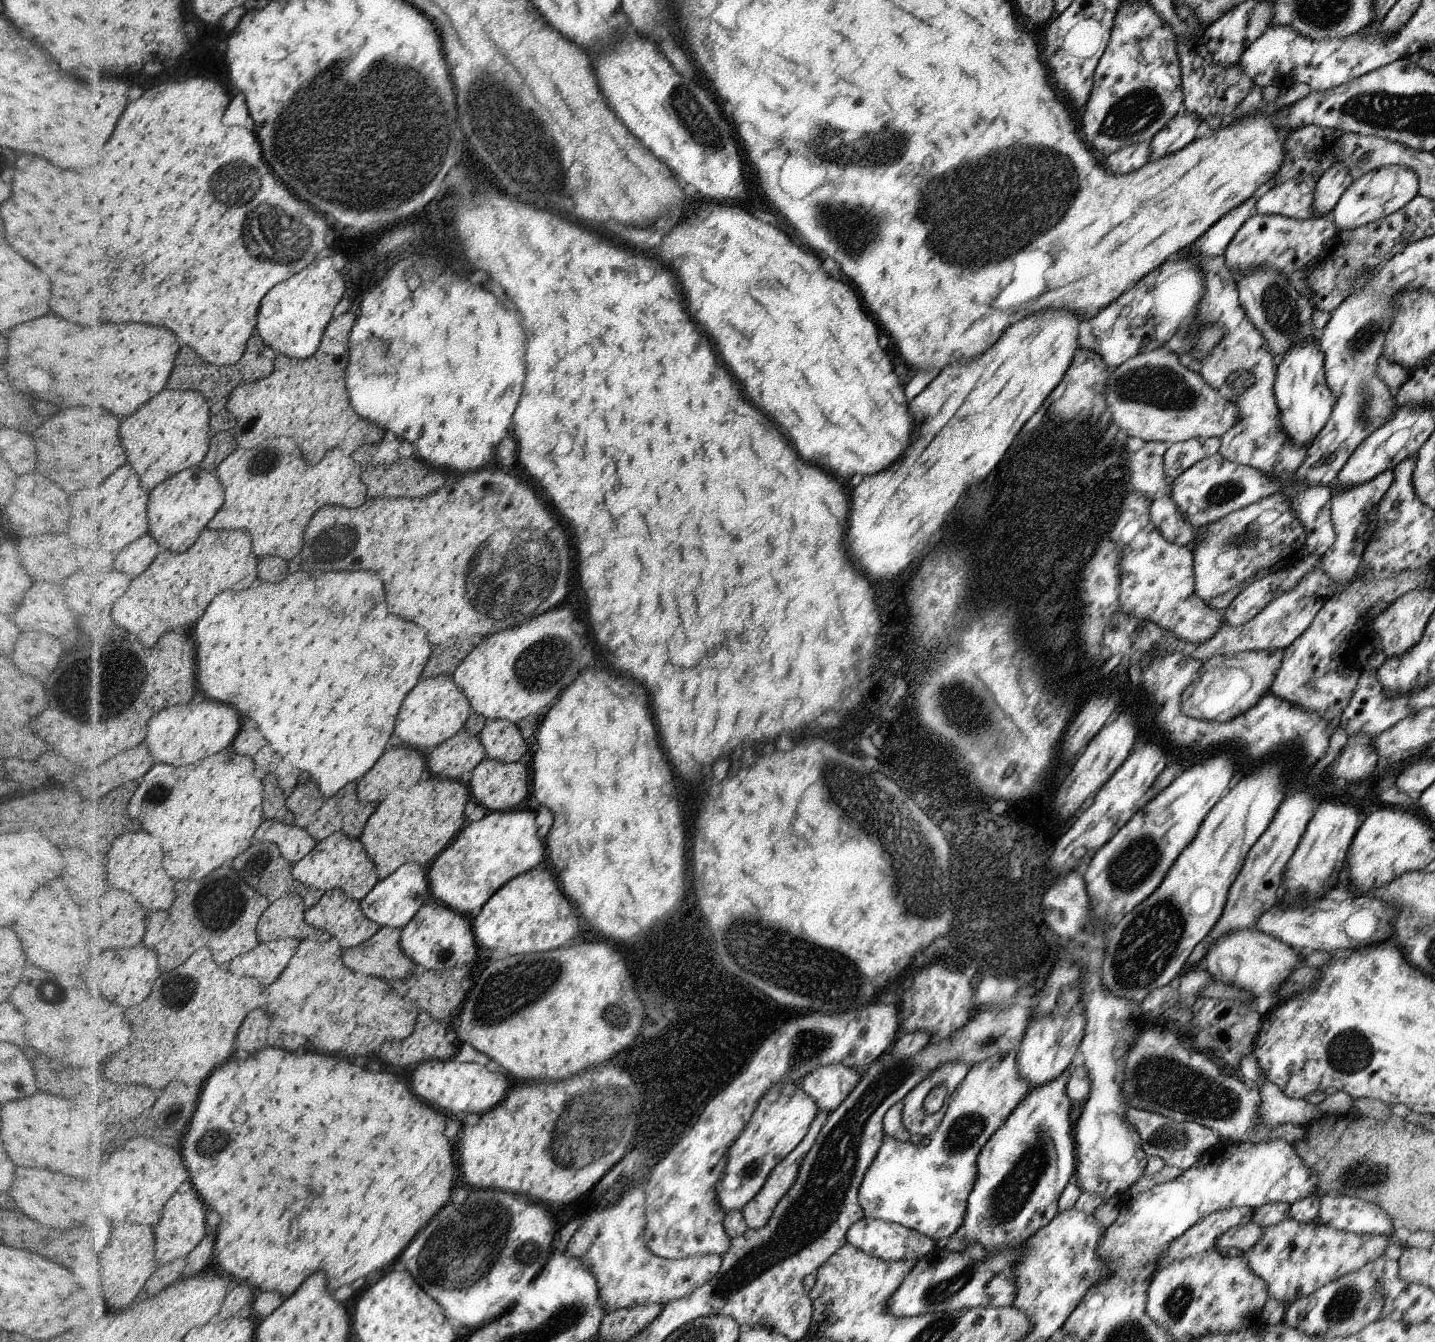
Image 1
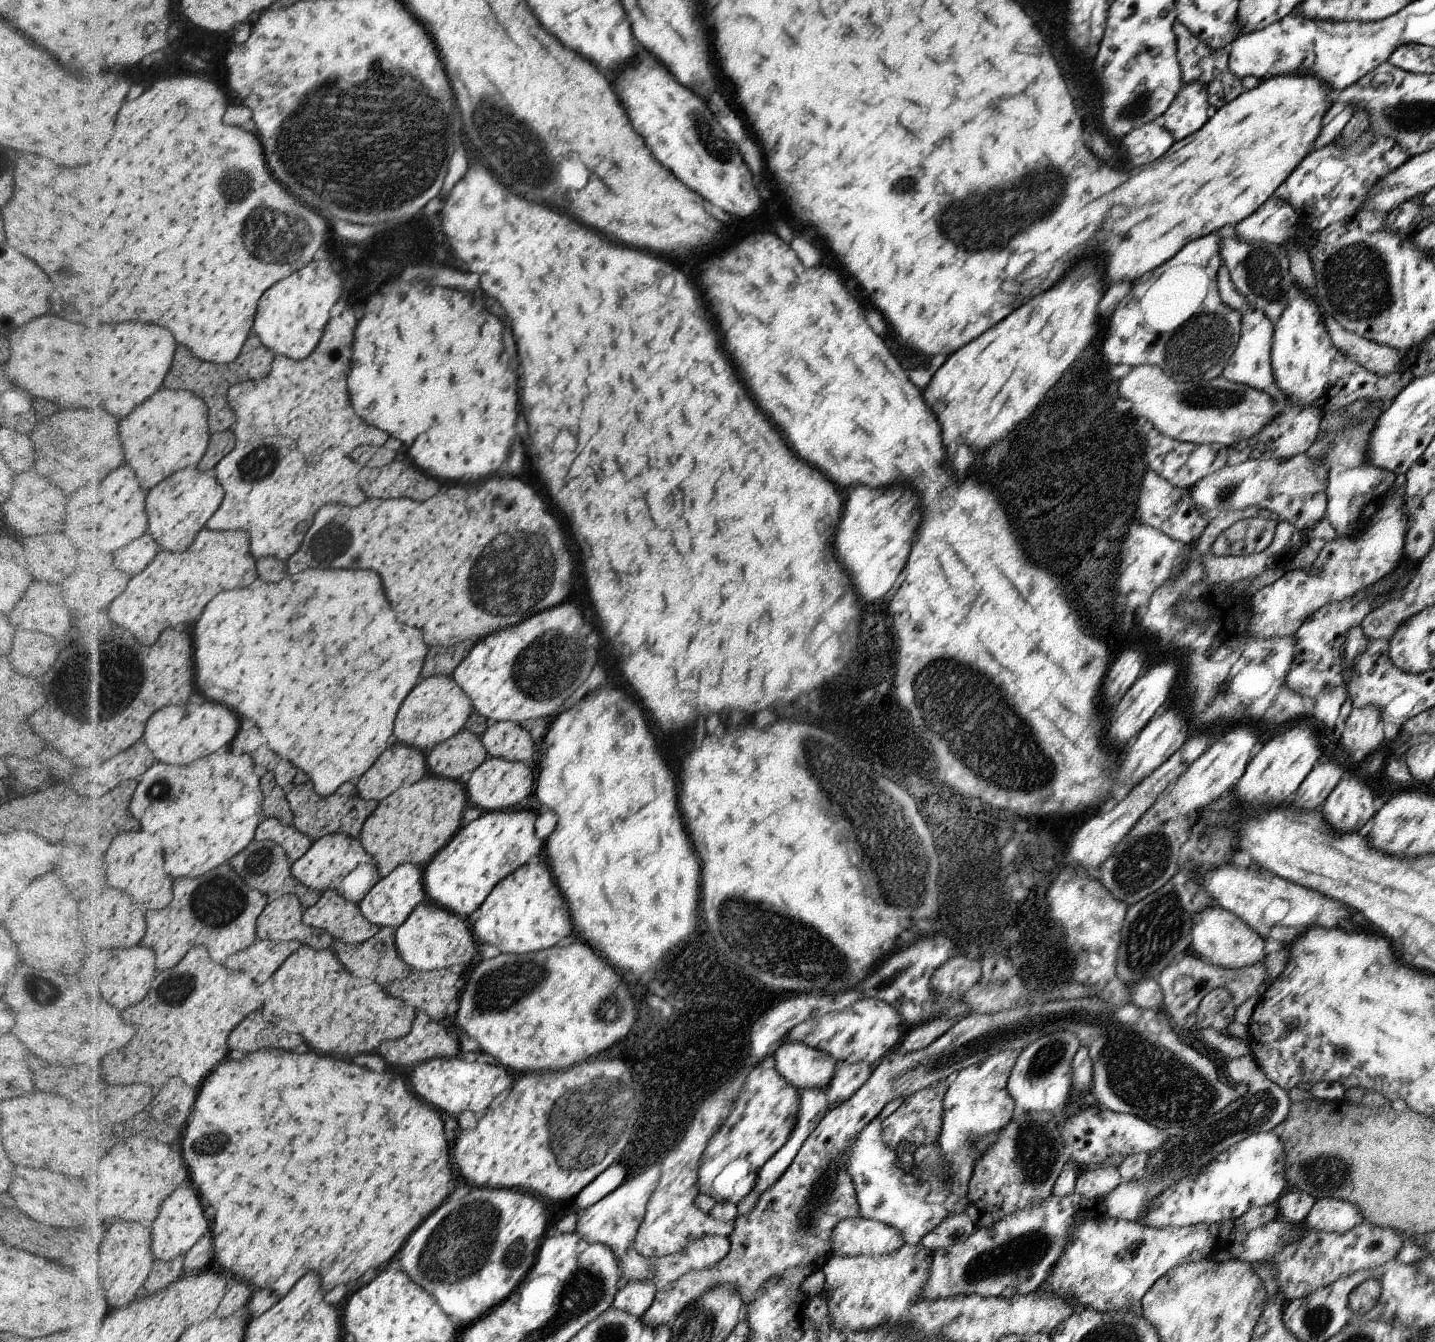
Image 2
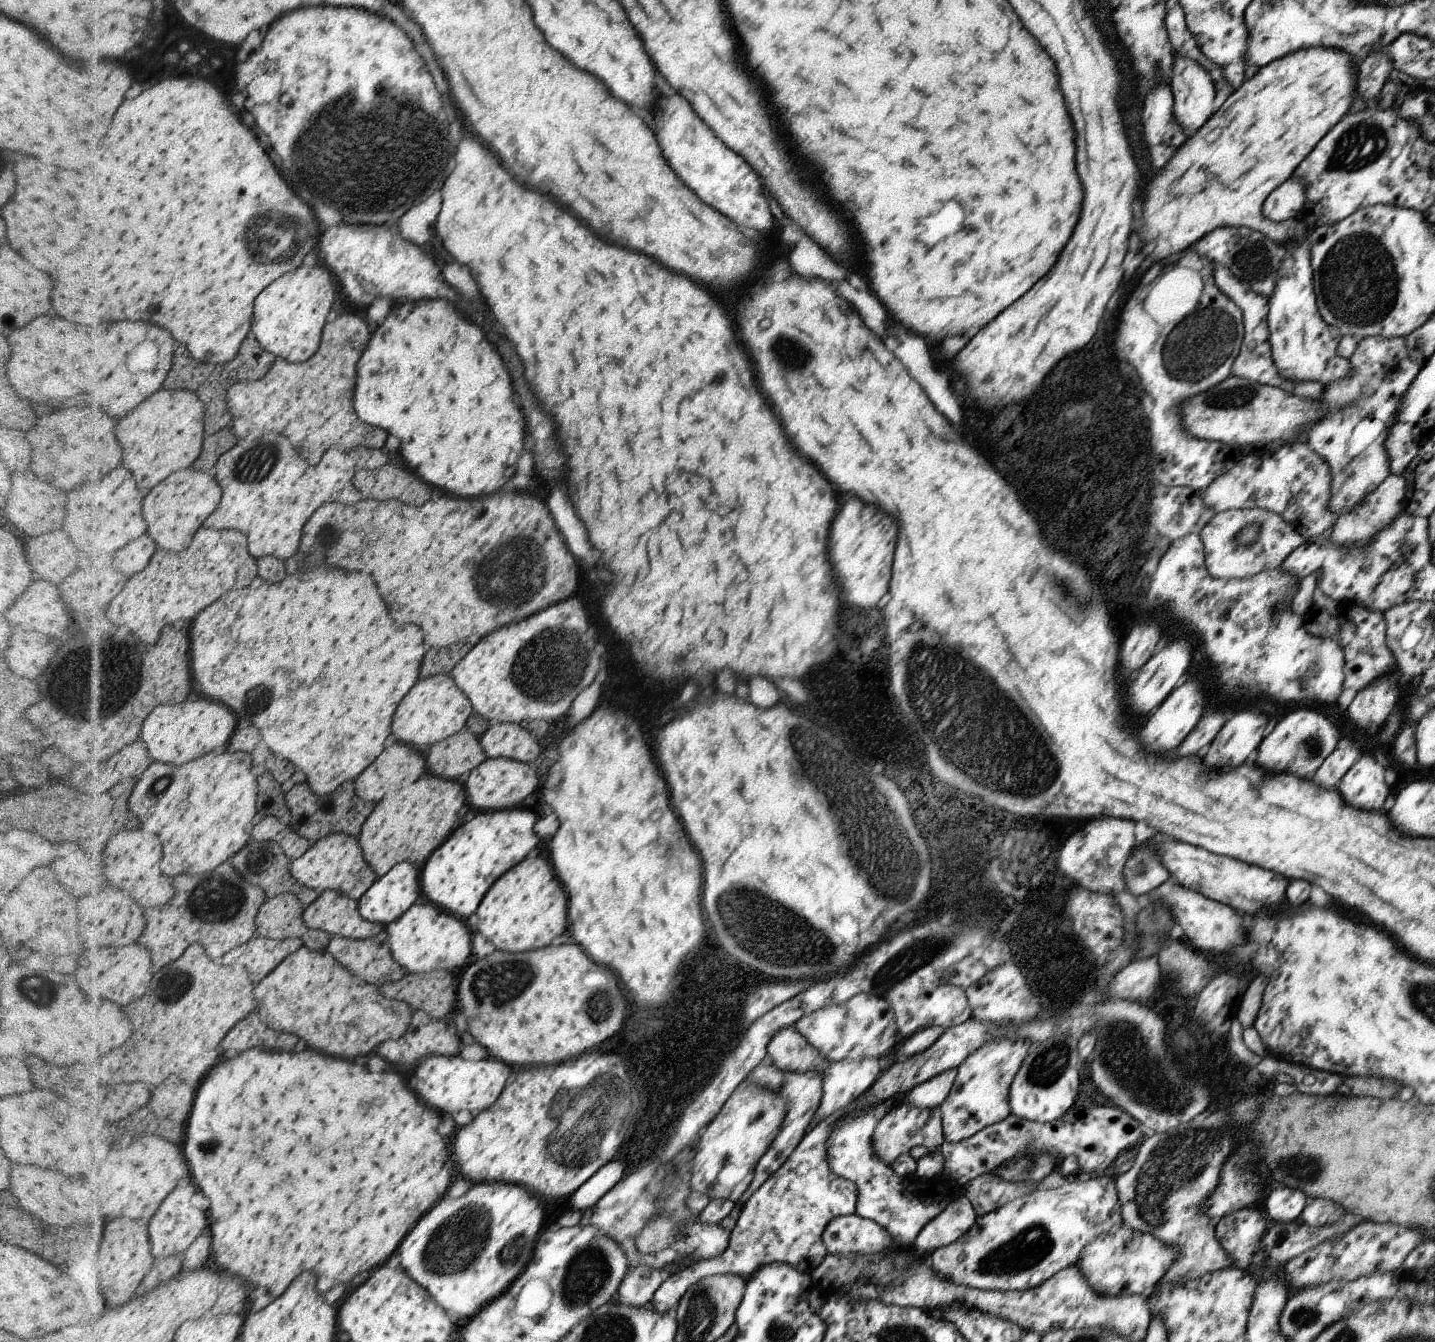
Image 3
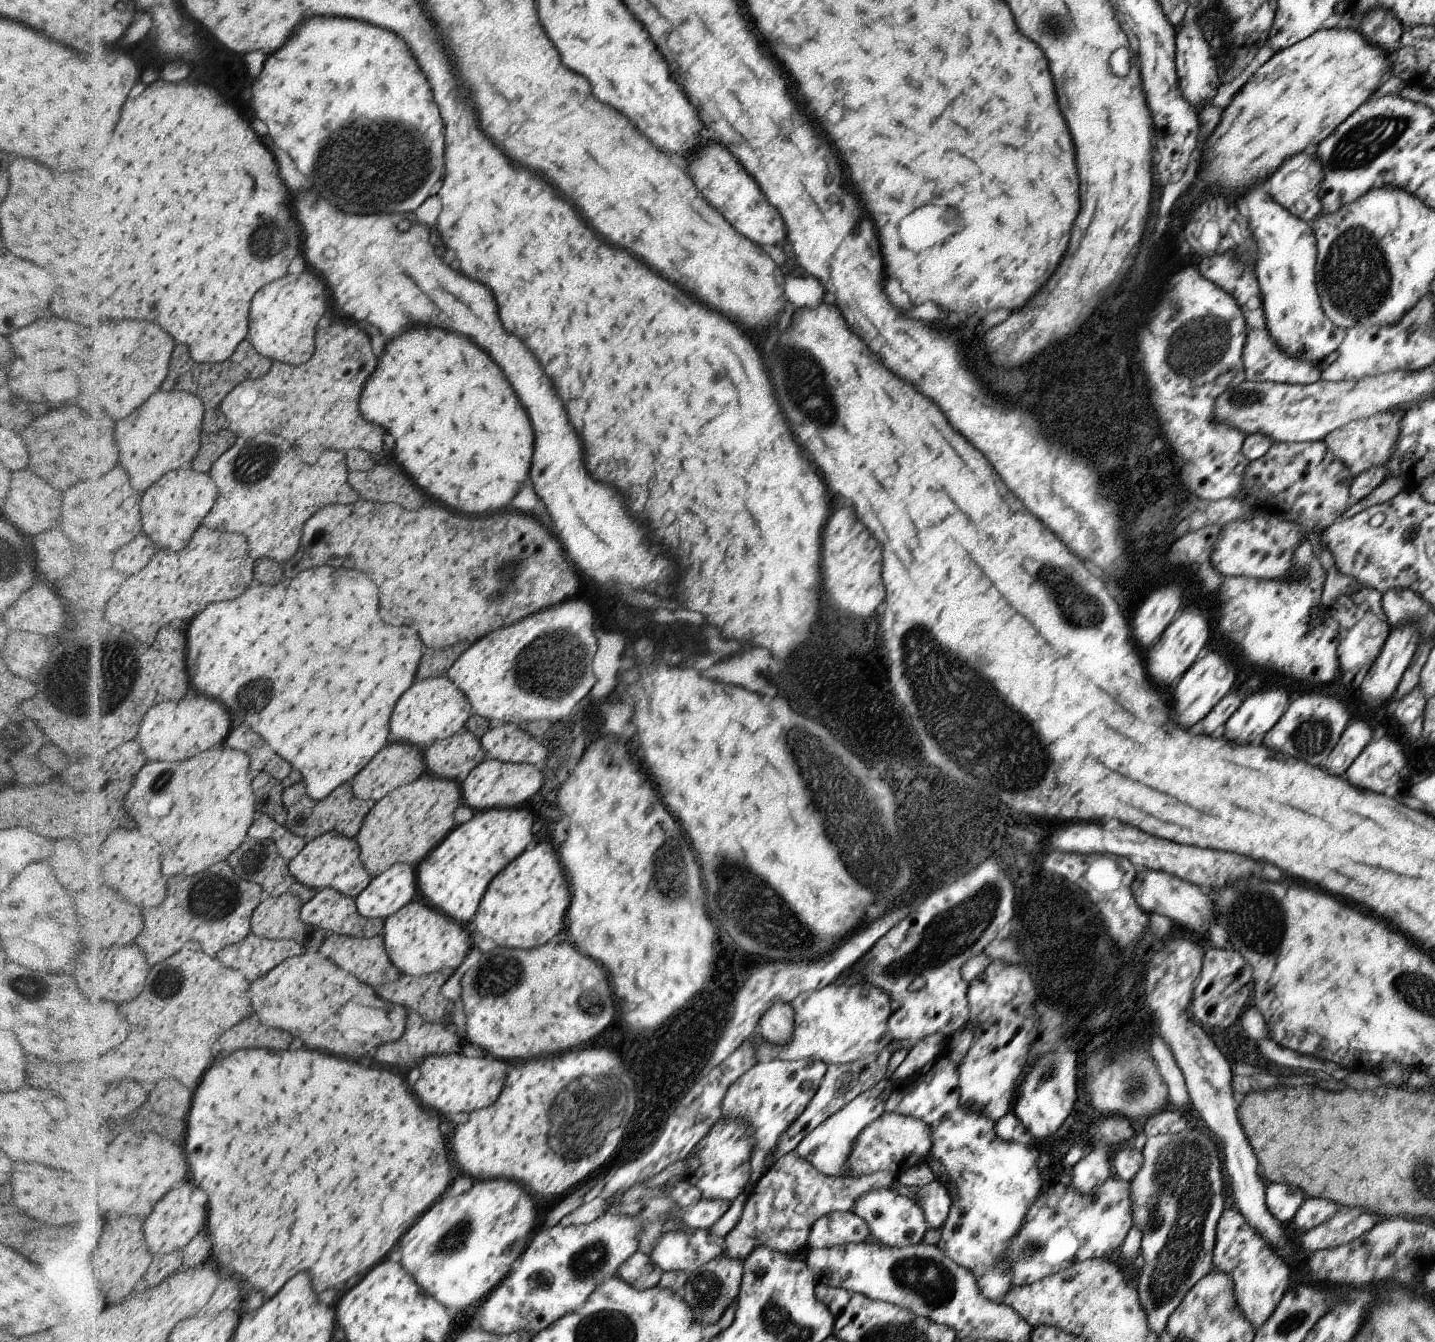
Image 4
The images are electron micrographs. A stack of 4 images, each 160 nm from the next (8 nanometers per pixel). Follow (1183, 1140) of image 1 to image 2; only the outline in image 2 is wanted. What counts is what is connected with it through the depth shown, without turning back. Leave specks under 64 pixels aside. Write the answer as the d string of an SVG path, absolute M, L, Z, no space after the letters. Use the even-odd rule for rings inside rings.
M1100 1104L1070 1116L1064 1125L1058 1123L1058 1128L1074 1162L1086 1164L1089 1168L1102 1167L1103 1162L1116 1153L1127 1157L1138 1152L1152 1152L1166 1140L1166 1136L1162 1136L1153 1124L1130 1113L1114 1112Z

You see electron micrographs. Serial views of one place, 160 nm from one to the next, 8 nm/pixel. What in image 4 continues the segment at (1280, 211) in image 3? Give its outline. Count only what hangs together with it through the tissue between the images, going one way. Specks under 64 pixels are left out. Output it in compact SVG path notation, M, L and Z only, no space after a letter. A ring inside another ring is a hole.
M1304 152L1284 162L1280 170L1270 178L1270 197L1282 205L1290 214L1312 224L1321 214L1320 185L1323 179L1322 165L1316 156Z

